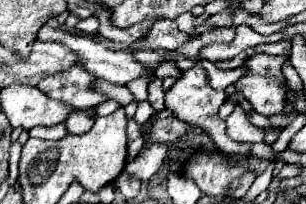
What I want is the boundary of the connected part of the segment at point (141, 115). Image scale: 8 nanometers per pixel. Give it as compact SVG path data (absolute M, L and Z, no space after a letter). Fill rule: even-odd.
M148 101L139 102L134 119L138 125L142 126L147 122L147 120L154 112L155 110Z

